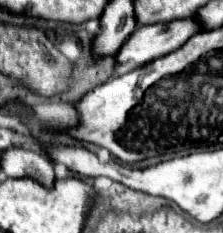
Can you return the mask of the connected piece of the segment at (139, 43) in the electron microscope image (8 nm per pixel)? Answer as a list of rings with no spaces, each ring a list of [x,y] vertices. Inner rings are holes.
[[[194,16],[164,24],[144,24],[126,40],[126,44],[116,54],[116,68],[122,68],[126,64],[142,68],[154,62],[156,58],[166,56],[174,48],[182,46],[186,38],[194,34],[198,34],[198,28],[194,28]]]

